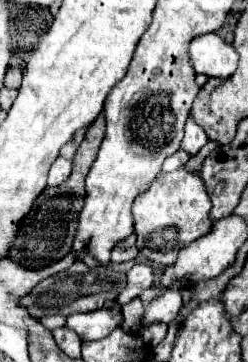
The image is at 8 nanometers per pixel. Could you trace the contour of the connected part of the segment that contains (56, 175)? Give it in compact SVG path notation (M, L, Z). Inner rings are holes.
M57 157L55 163L49 169L49 181L47 181L47 185L49 187L57 187L57 185L65 183L69 175L71 175L71 161L67 161L63 157Z

